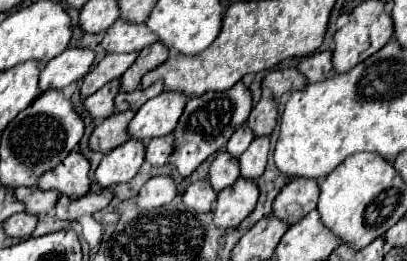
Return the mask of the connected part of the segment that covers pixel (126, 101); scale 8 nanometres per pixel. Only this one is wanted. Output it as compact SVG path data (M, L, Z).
M155 82L153 86L149 88L137 88L133 92L119 92L117 98L115 98L115 104L117 104L117 110L119 112L125 112L125 110L139 110L149 98L155 98L157 94L163 92L163 86L161 82Z

